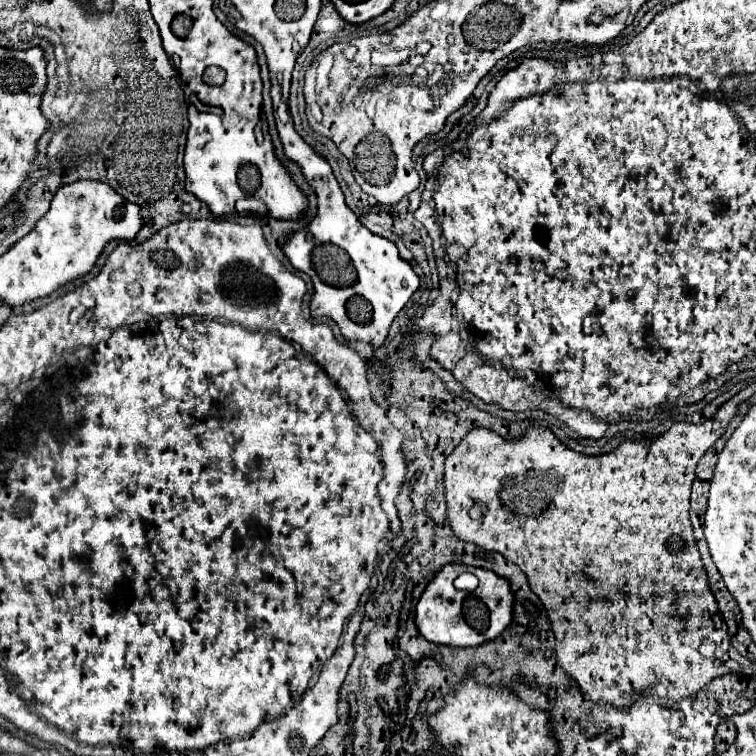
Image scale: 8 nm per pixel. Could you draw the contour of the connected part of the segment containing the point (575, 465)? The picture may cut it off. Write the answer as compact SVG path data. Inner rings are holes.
M751 387L741 389L735 397L731 397L727 403L723 403L715 417L707 419L701 425L693 423L675 423L667 433L659 435L651 445L643 445L641 441L623 441L617 449L605 455L583 455L567 445L563 445L549 429L541 425L531 425L519 439L505 439L497 435L491 429L477 427L471 429L461 443L451 451L451 455L445 461L445 499L447 499L447 521L453 529L453 533L463 539L471 541L475 545L481 545L487 551L497 551L505 559L513 561L521 567L521 571L527 575L531 589L535 595L543 601L547 617L551 621L555 639L557 639L557 663L559 667L579 685L579 691L583 697L587 697L593 703L611 703L615 709L629 707L641 697L655 697L655 699L673 699L681 701L687 697L697 695L709 681L713 681L719 675L729 673L729 669L723 663L721 649L715 649L715 657L707 659L699 653L699 647L705 639L711 639L715 633L713 617L719 615L717 599L709 587L709 579L701 561L701 553L695 545L693 527L689 521L689 495L691 495L691 483L695 479L695 465L705 455L705 451L721 437L721 433L727 429L729 421L733 419L737 405L751 397Z

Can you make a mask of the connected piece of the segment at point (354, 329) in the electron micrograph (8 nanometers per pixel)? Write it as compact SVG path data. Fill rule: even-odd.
M293 121L277 123L277 131L285 149L285 155L297 161L317 193L317 217L309 227L291 235L283 247L291 265L313 279L315 293L309 309L313 317L331 317L347 341L365 341L379 349L389 333L389 327L397 313L405 307L409 297L419 287L409 261L401 259L397 245L385 237L371 233L357 215L345 205L343 191L329 167L319 153L301 139L295 131ZM321 159L321 167L319 167Z

